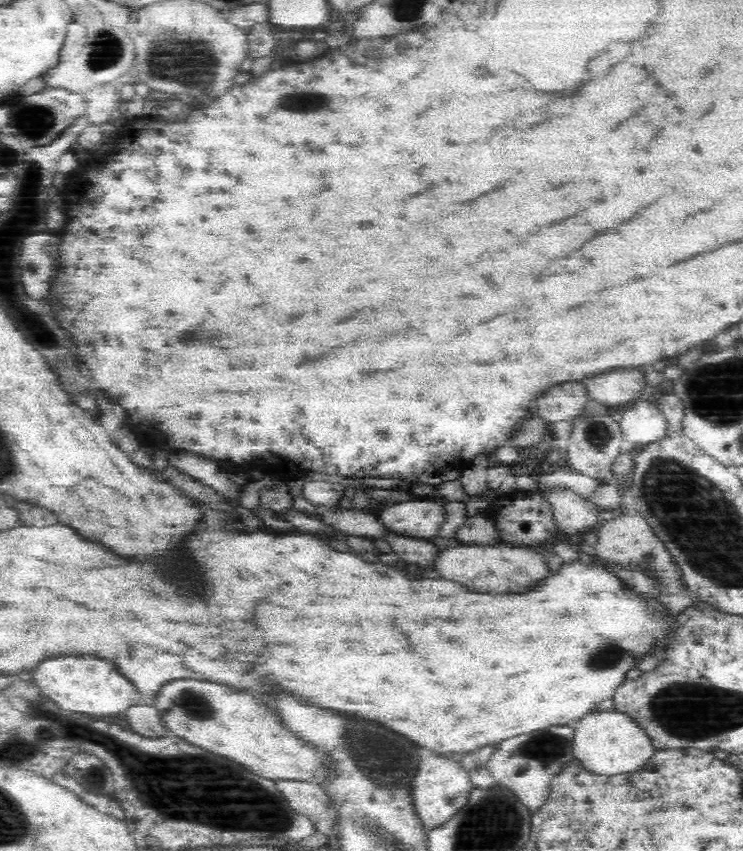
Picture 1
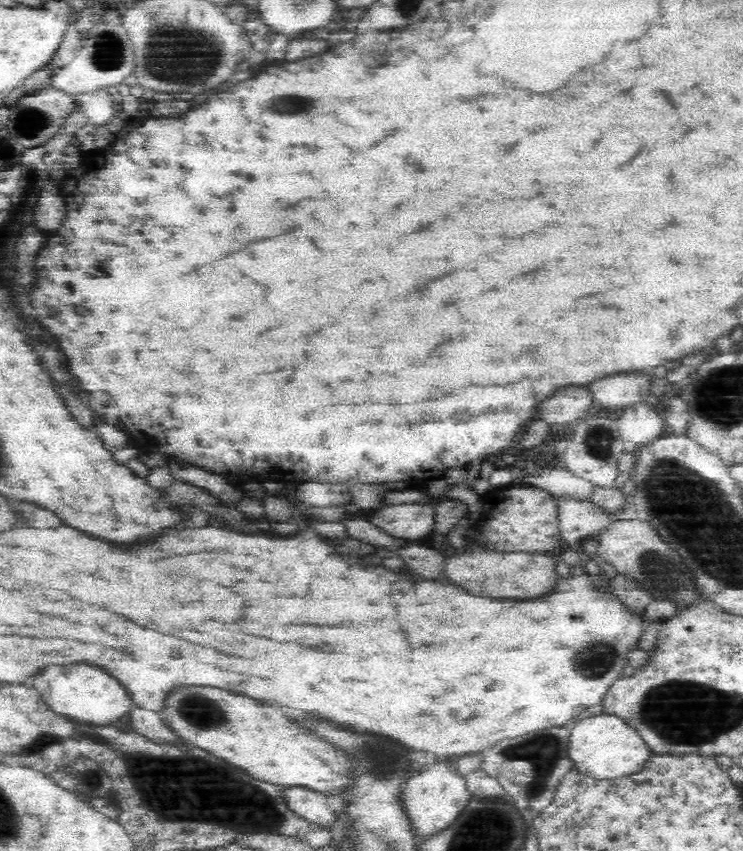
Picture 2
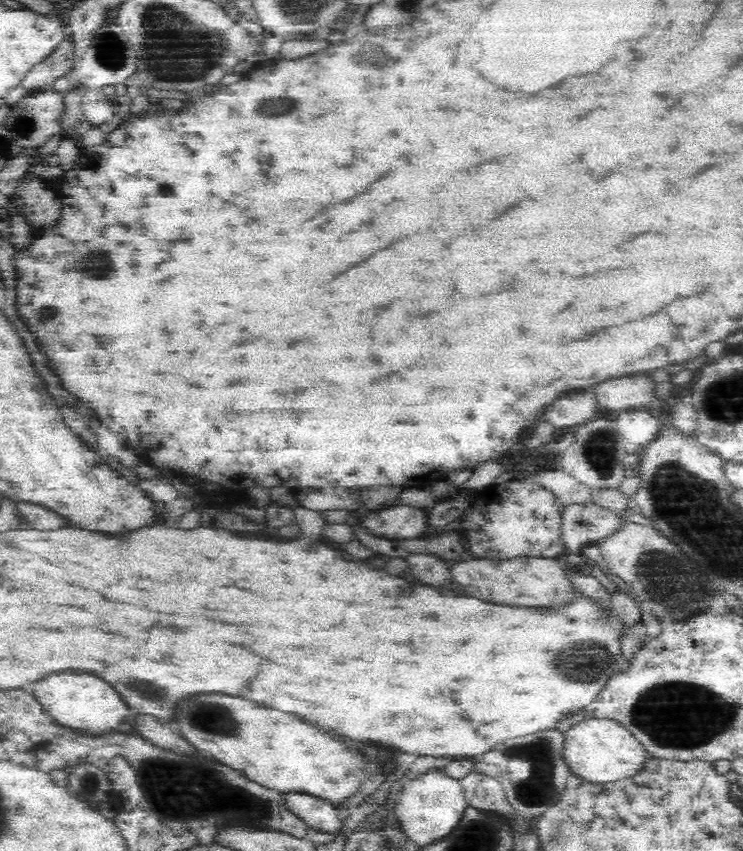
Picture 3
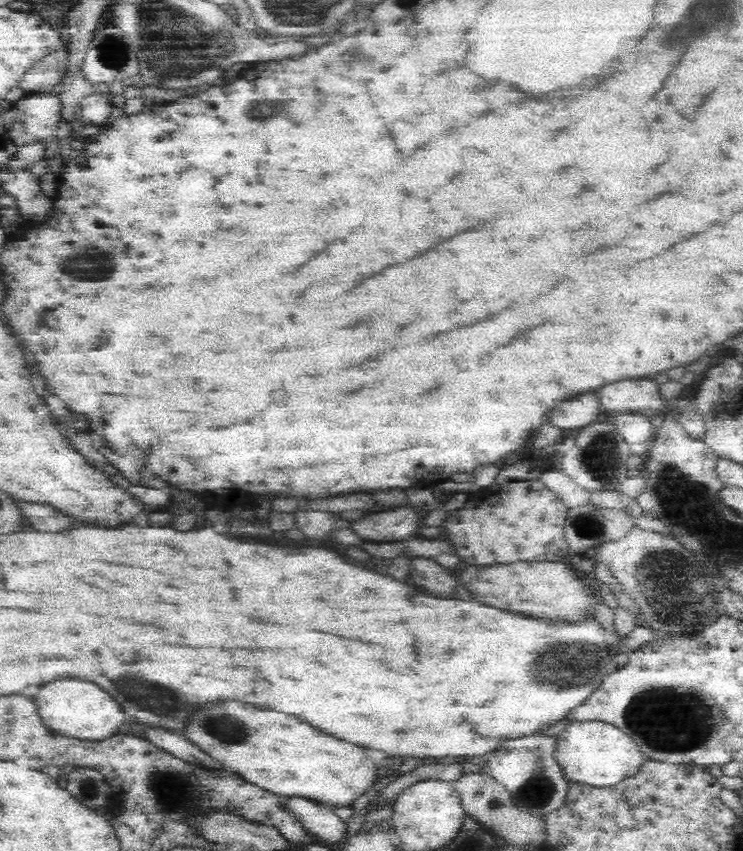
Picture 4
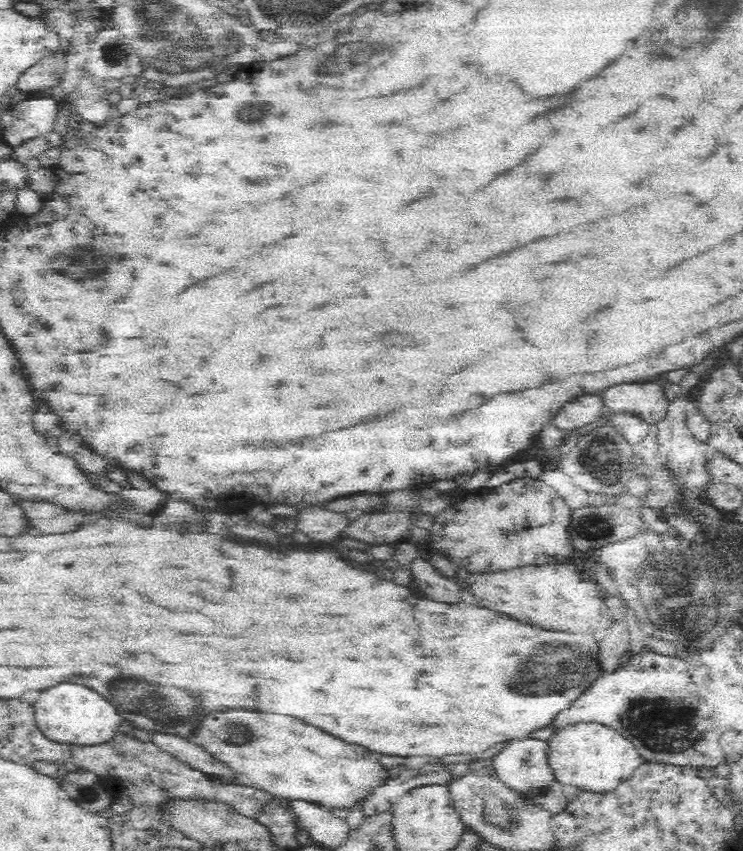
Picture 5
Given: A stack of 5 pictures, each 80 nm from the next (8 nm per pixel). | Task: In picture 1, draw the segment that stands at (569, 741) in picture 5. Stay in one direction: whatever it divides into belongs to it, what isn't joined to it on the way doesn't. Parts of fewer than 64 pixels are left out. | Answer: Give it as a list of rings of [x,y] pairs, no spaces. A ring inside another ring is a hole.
[[[607,706],[593,712],[596,714],[588,714],[572,724],[571,754],[578,766],[598,776],[625,775],[640,771],[655,753],[646,733],[642,732],[642,728],[636,726],[632,719]]]

